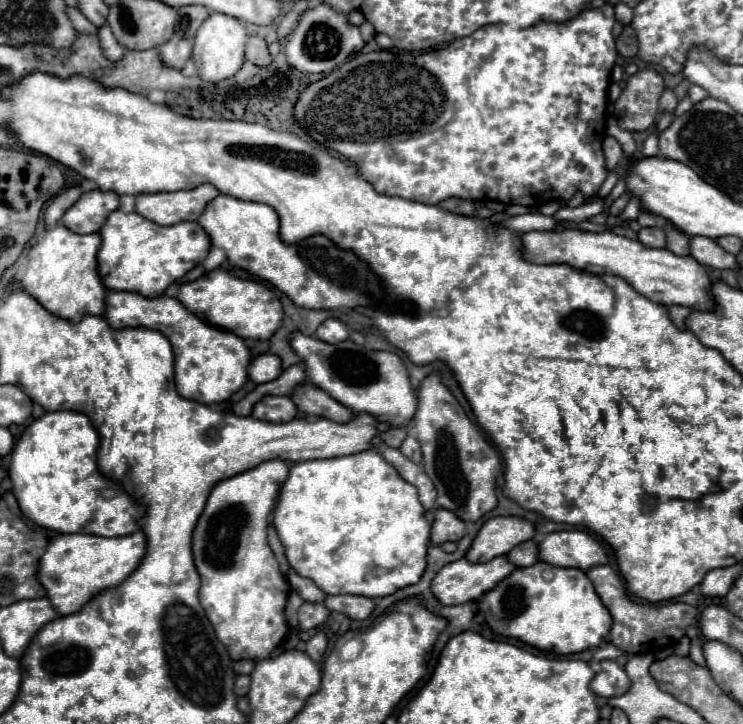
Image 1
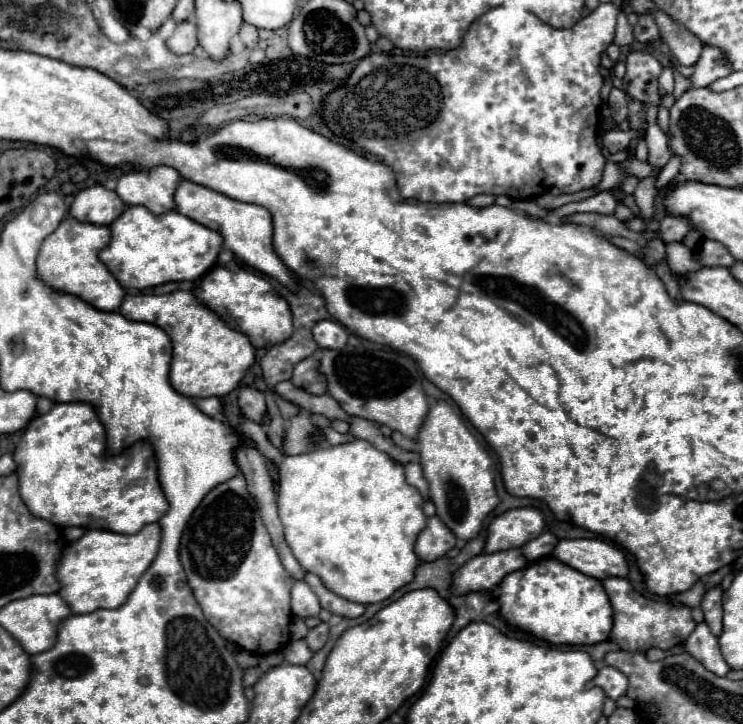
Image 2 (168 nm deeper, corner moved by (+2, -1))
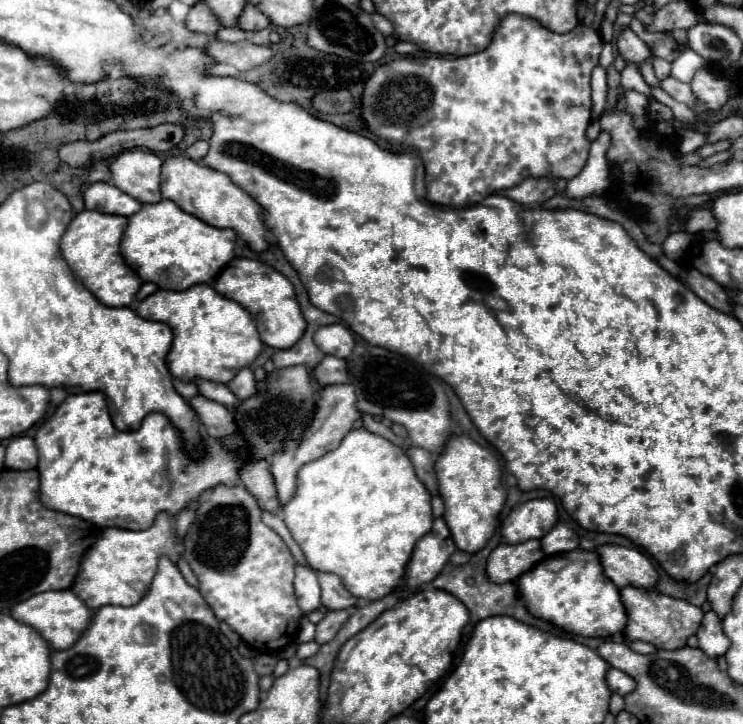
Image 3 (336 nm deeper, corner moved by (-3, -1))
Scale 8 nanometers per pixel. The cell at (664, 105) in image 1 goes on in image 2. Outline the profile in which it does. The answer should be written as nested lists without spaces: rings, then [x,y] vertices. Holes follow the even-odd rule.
[[[663,67],[661,75],[659,75],[659,93],[663,97],[665,93],[671,93],[671,91],[673,91],[673,71],[671,71],[671,67]]]

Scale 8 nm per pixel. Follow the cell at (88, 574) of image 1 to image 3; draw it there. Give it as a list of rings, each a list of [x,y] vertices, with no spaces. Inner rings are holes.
[[[168,513],[156,515],[154,525],[144,531],[128,531],[116,527],[104,529],[96,543],[84,553],[72,591],[90,609],[98,609],[104,605],[136,605],[150,587],[150,581],[158,567],[158,559],[162,555],[168,555],[172,561],[176,561],[182,551],[182,545],[176,543],[174,519]]]

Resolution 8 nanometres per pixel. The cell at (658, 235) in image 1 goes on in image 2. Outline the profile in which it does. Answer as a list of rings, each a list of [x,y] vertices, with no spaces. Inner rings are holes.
[[[667,215],[661,221],[659,227],[659,235],[665,243],[673,243],[673,241],[683,241],[685,235],[691,231],[691,223],[687,217],[677,217],[677,215]]]

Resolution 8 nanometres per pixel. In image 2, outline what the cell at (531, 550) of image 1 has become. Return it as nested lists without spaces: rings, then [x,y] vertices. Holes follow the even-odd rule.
[[[545,531],[543,535],[539,535],[539,539],[533,539],[531,543],[527,543],[527,545],[523,547],[523,553],[525,553],[525,557],[527,557],[529,561],[539,561],[541,557],[549,557],[549,555],[553,553],[557,541],[559,541],[559,539],[557,539],[553,533]]]

